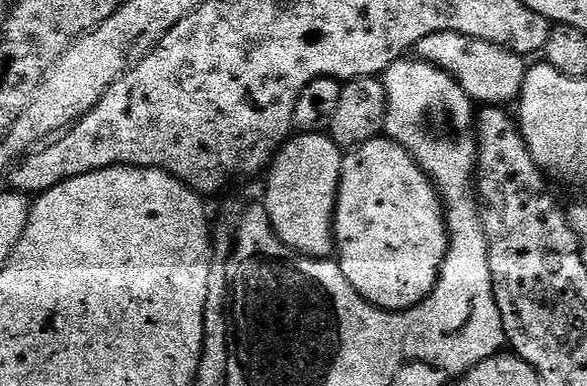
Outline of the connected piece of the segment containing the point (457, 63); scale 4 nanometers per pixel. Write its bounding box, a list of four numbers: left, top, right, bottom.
[416,30,528,107]

